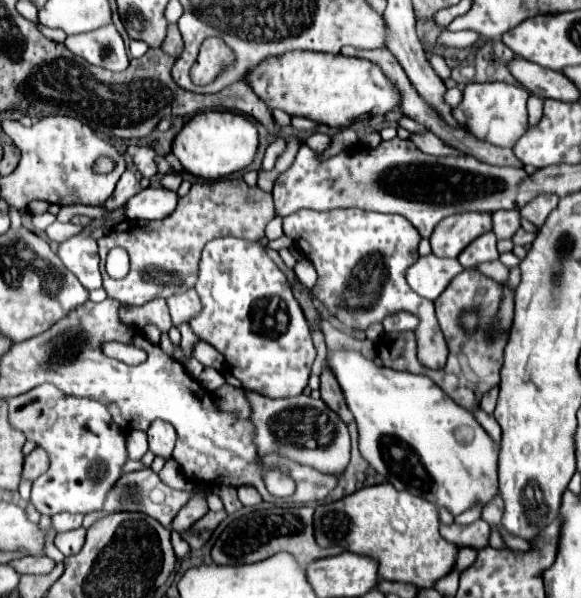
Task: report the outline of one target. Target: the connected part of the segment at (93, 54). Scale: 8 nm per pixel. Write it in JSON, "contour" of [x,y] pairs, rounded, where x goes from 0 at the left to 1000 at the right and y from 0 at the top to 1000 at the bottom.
{"contour":[[[196,38],[151,55],[124,59],[110,69],[110,75],[127,92],[148,99],[155,109],[169,109],[189,119],[213,119],[220,112],[213,69],[200,52]]]}

